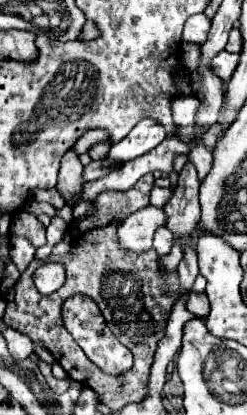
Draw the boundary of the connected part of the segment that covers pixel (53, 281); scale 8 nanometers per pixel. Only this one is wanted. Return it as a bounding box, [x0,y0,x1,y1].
[35,263,65,295]

